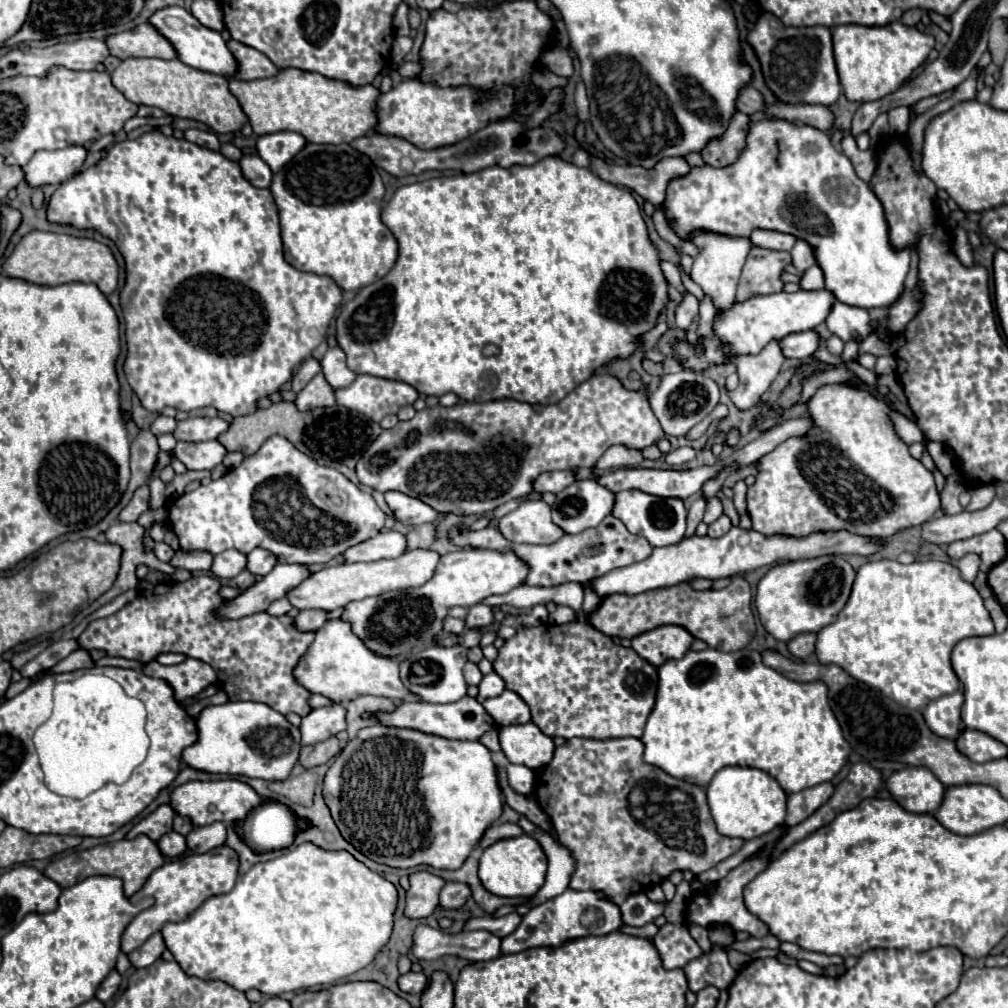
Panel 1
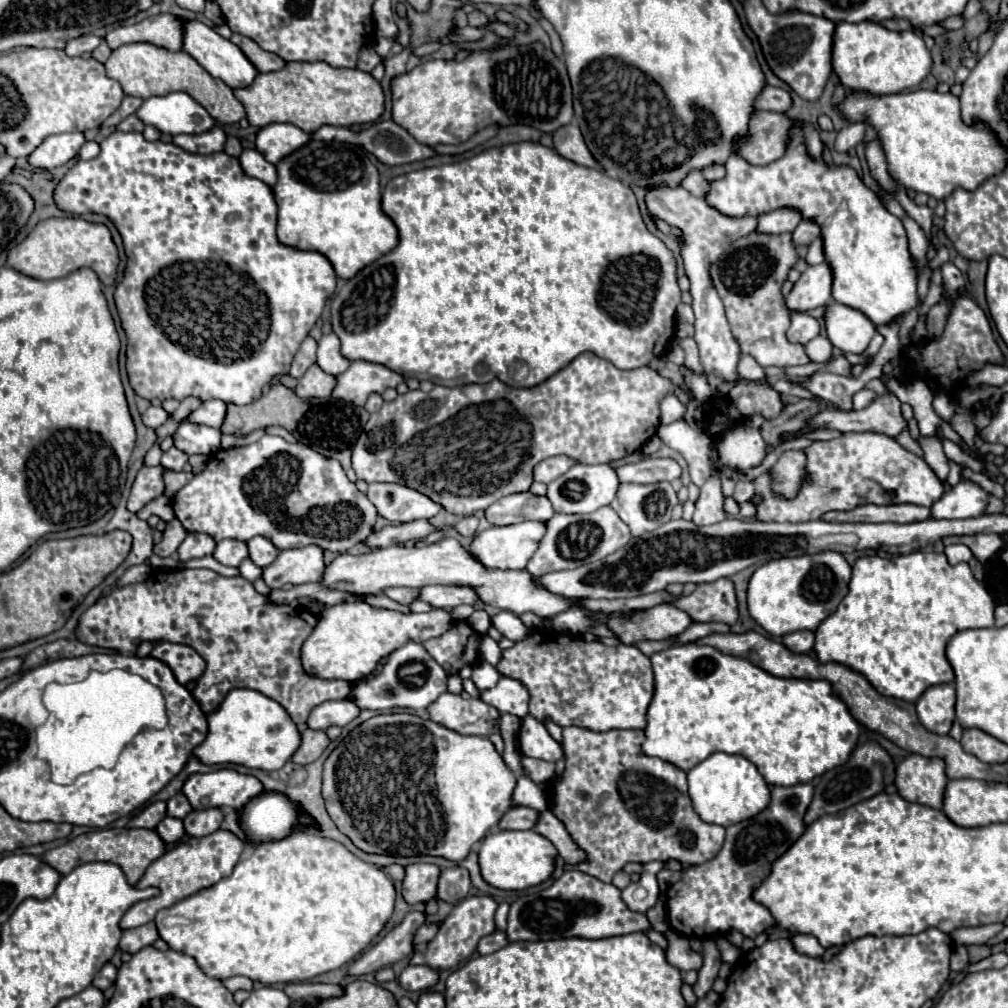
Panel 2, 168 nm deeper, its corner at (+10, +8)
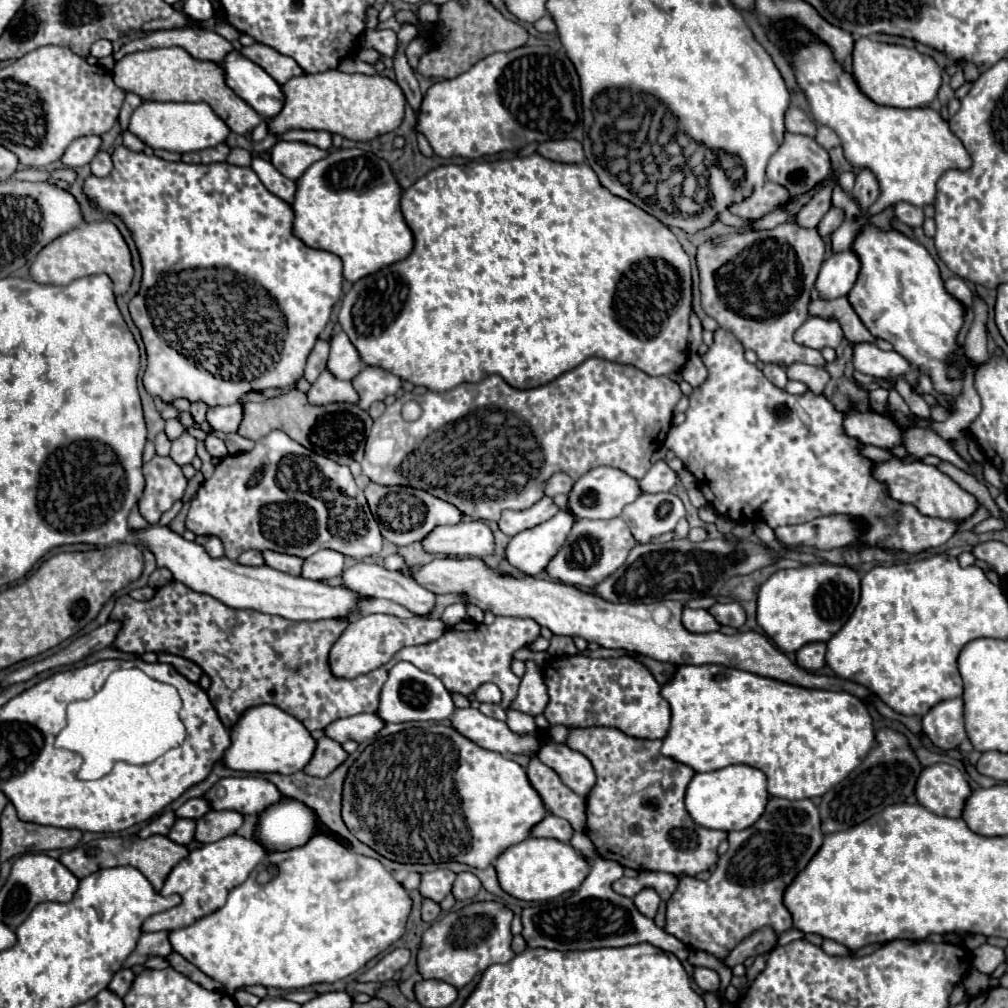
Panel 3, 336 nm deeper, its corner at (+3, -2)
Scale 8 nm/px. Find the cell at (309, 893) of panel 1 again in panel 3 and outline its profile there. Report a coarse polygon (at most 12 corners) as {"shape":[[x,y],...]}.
{"shape":[[329,835],[171,931],[219,981],[303,989],[405,933],[409,893]]}

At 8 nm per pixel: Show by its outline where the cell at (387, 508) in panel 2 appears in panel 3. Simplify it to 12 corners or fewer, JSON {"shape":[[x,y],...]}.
{"shape":[[369,483],[383,539],[411,545],[457,525],[451,503],[413,487]]}

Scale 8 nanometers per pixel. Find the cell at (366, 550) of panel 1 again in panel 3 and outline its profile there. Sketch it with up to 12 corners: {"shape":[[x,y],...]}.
{"shape":[[473,519],[437,527],[421,543],[429,553],[485,557],[493,531]]}

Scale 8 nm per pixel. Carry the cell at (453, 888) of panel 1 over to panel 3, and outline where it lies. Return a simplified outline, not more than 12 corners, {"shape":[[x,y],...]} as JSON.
{"shape":[[457,875],[453,895],[459,901],[473,899],[481,889],[477,875]]}

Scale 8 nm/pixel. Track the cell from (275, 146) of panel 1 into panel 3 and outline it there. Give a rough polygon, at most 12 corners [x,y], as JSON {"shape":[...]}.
{"shape":[[277,141],[271,161],[297,181],[329,151],[309,143]]}

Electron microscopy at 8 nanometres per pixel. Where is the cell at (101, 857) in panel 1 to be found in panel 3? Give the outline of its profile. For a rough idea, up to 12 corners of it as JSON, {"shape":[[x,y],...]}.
{"shape":[[165,835],[99,837],[59,861],[79,879],[137,867],[161,891],[189,855]]}

